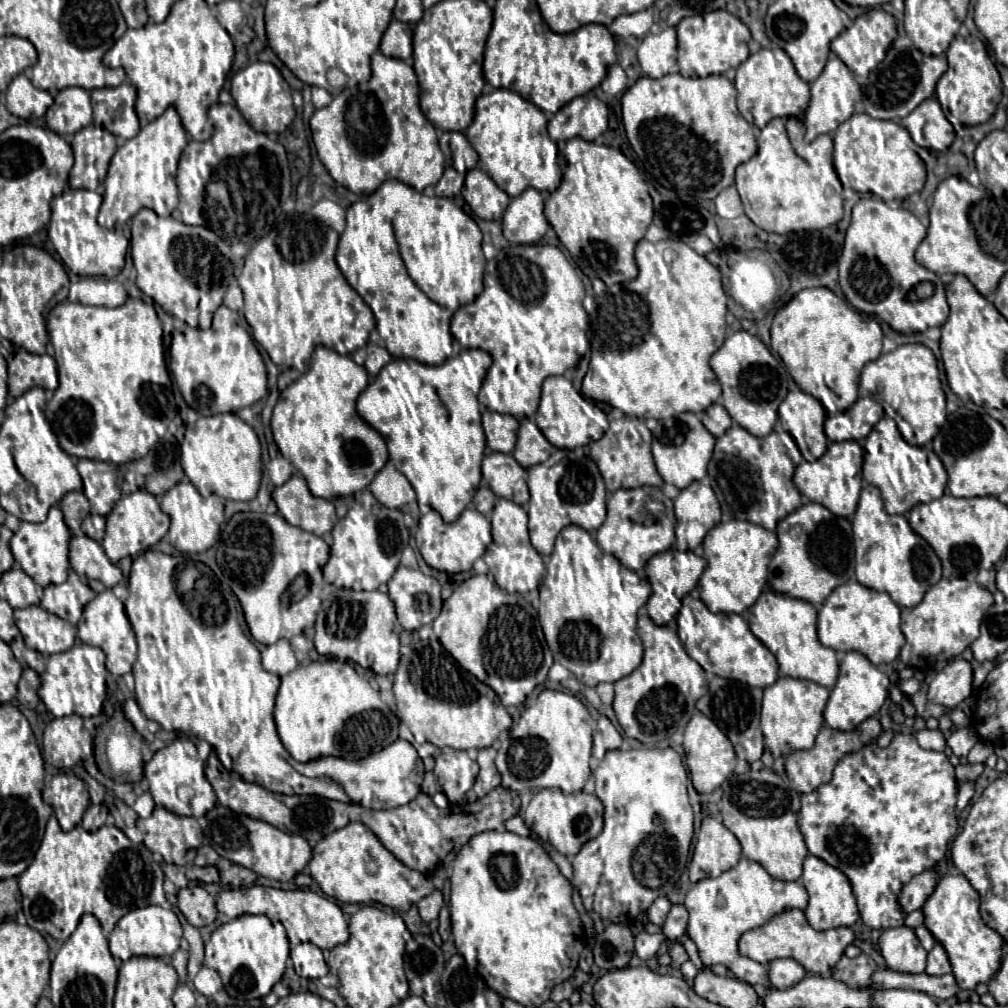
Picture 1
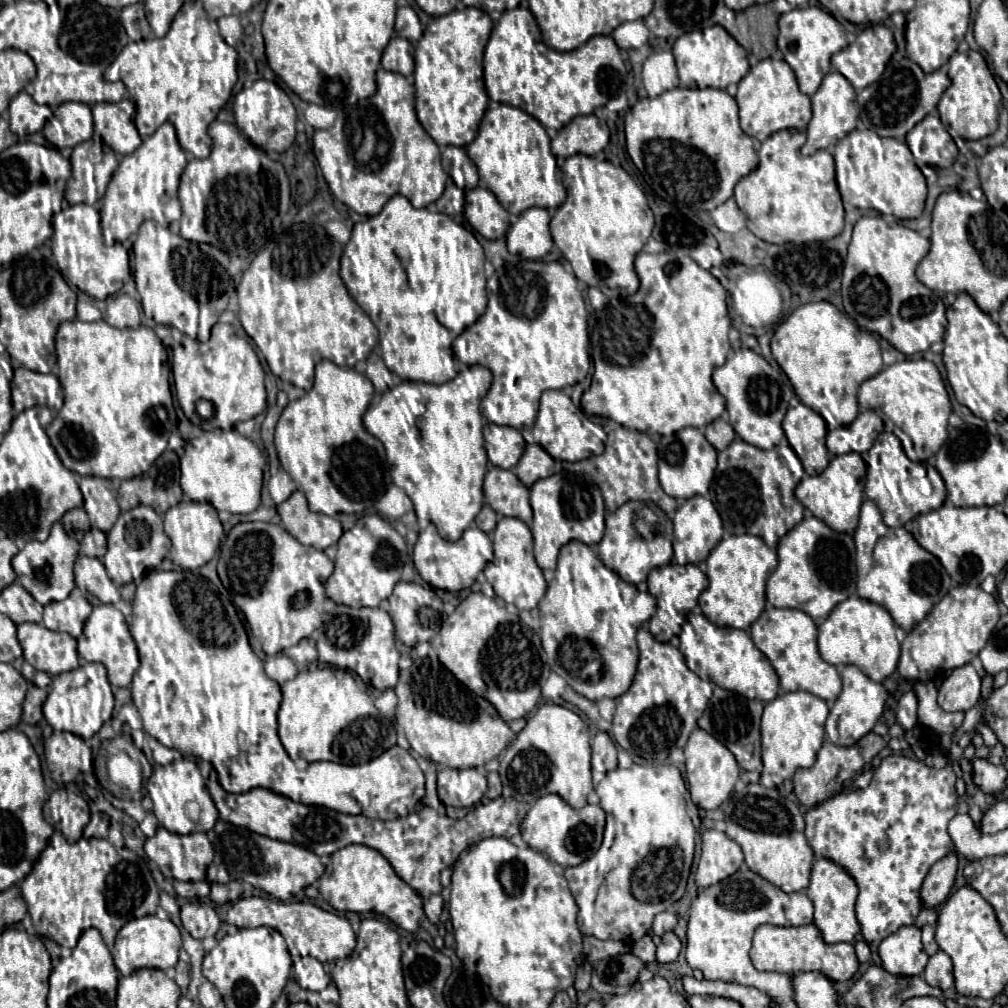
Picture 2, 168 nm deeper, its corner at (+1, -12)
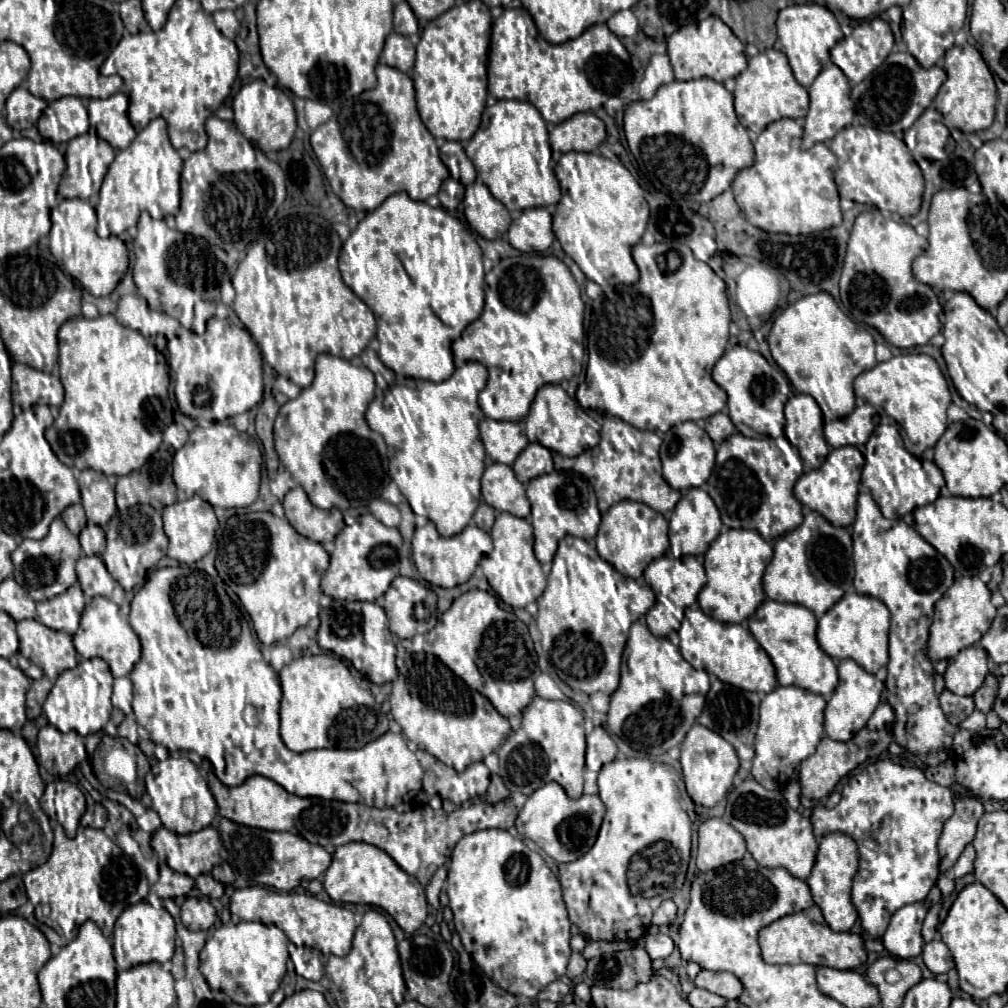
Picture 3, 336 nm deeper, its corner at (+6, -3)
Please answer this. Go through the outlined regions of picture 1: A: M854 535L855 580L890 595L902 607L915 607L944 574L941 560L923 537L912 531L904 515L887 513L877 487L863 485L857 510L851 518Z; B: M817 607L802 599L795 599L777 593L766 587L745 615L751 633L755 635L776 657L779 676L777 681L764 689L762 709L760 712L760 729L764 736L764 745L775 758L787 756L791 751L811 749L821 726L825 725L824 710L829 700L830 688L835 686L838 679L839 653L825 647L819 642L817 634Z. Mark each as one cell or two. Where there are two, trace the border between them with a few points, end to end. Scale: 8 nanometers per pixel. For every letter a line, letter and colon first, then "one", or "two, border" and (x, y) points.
A: one
B: two, border (779, 675), (812, 680), (829, 688)

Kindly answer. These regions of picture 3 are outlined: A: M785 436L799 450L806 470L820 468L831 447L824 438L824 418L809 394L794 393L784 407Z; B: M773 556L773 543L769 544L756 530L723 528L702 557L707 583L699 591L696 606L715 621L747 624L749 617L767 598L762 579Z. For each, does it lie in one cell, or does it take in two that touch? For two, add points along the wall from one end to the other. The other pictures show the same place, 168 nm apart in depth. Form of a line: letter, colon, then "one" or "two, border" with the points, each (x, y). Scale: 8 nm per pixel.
A: one
B: one

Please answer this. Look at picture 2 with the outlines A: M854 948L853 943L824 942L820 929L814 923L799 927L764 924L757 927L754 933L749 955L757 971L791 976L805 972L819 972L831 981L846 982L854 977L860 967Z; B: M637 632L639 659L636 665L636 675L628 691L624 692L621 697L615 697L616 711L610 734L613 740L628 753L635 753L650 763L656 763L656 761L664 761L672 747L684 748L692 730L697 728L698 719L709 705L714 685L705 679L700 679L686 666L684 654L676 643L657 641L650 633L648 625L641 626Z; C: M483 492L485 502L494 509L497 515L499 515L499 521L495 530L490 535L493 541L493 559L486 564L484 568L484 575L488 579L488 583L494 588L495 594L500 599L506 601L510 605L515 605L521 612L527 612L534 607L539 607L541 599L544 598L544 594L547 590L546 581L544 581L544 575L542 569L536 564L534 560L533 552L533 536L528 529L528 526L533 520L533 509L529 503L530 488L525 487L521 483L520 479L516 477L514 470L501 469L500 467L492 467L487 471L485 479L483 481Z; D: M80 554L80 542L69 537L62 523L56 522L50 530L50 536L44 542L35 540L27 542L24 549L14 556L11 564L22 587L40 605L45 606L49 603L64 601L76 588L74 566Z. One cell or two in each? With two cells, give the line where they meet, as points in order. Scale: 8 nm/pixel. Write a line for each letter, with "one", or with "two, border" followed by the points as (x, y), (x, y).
A: one
B: one
C: two, border (500, 517), (502, 515), (514, 516), (529, 524)
D: one

